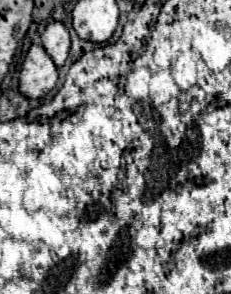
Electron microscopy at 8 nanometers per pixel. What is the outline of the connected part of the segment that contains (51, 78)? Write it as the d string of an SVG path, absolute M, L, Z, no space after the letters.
M32 44L20 70L20 92L28 98L46 96L58 80L58 68L40 44Z

